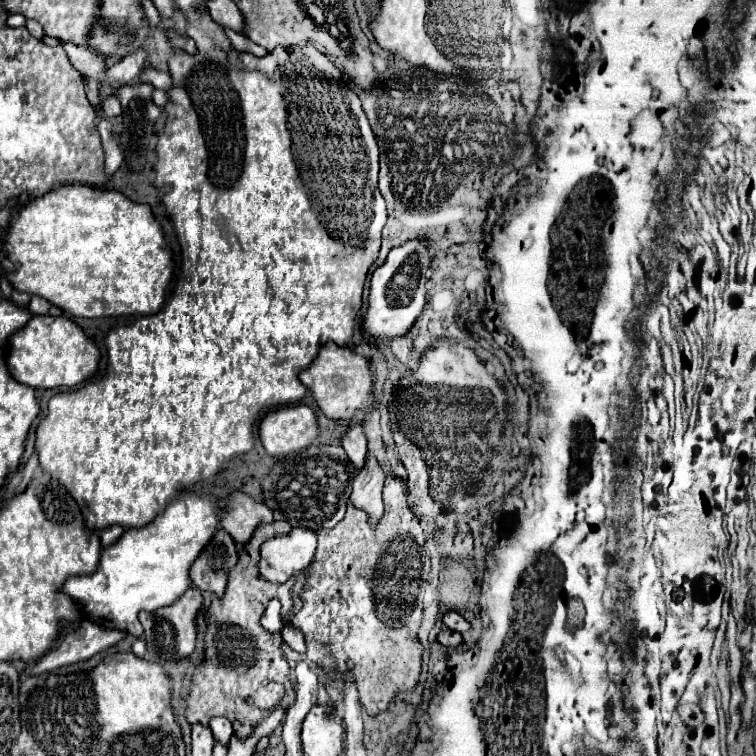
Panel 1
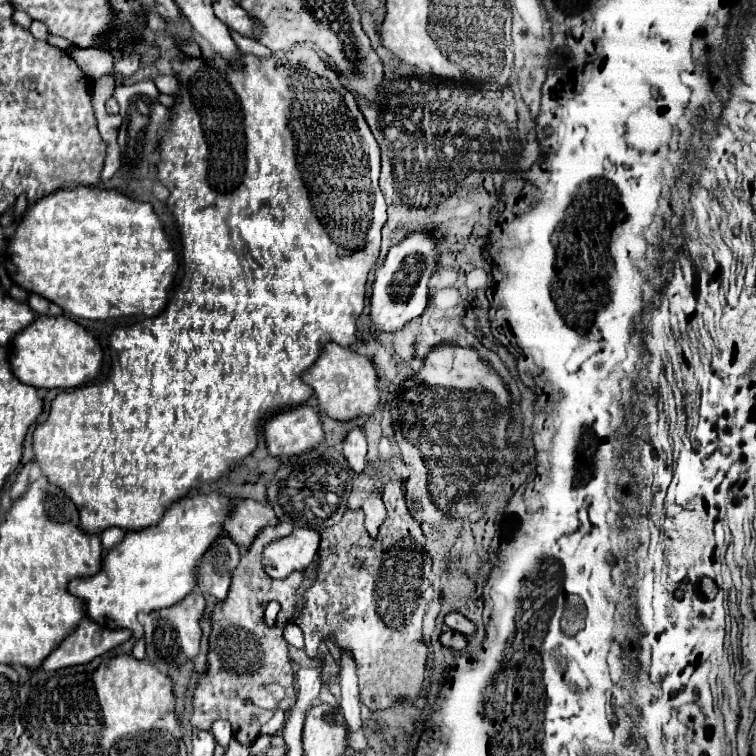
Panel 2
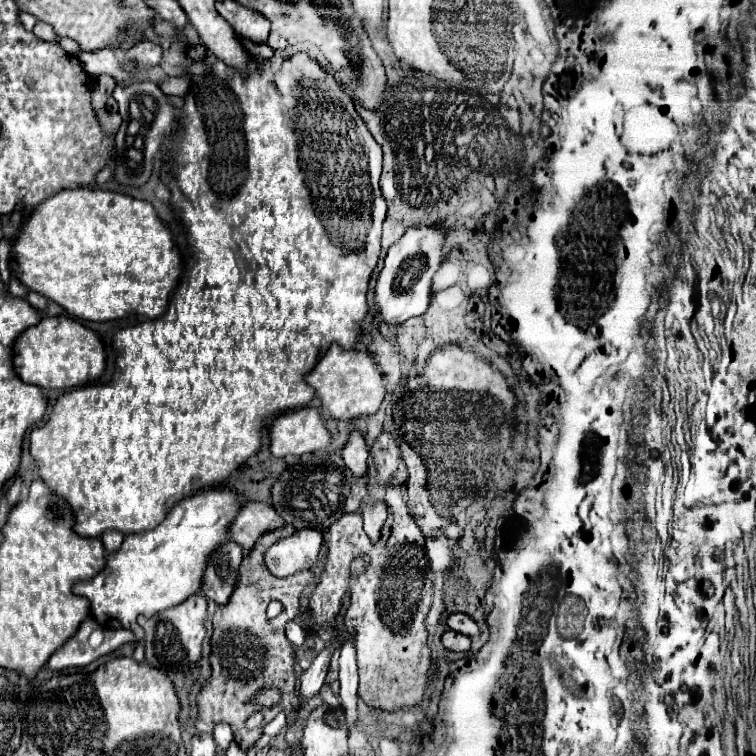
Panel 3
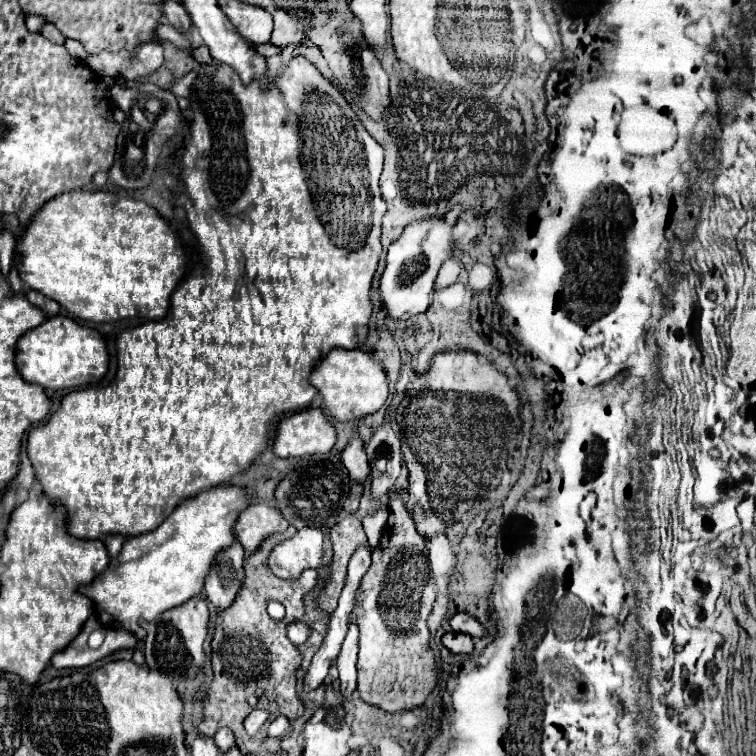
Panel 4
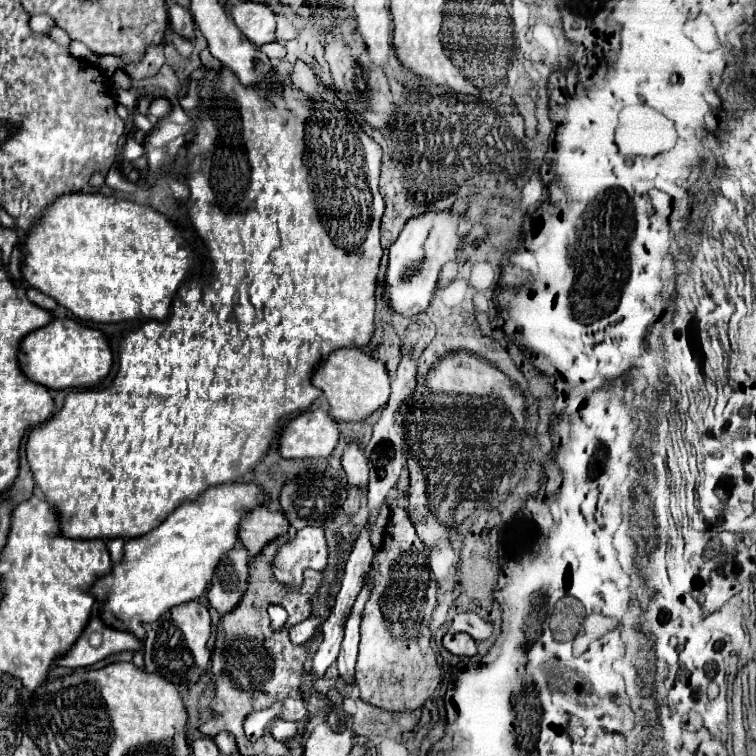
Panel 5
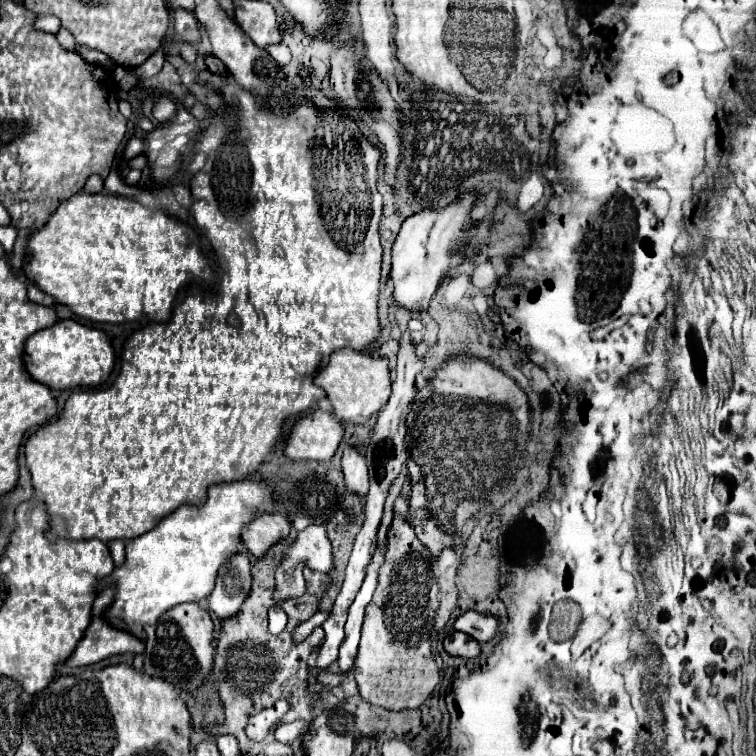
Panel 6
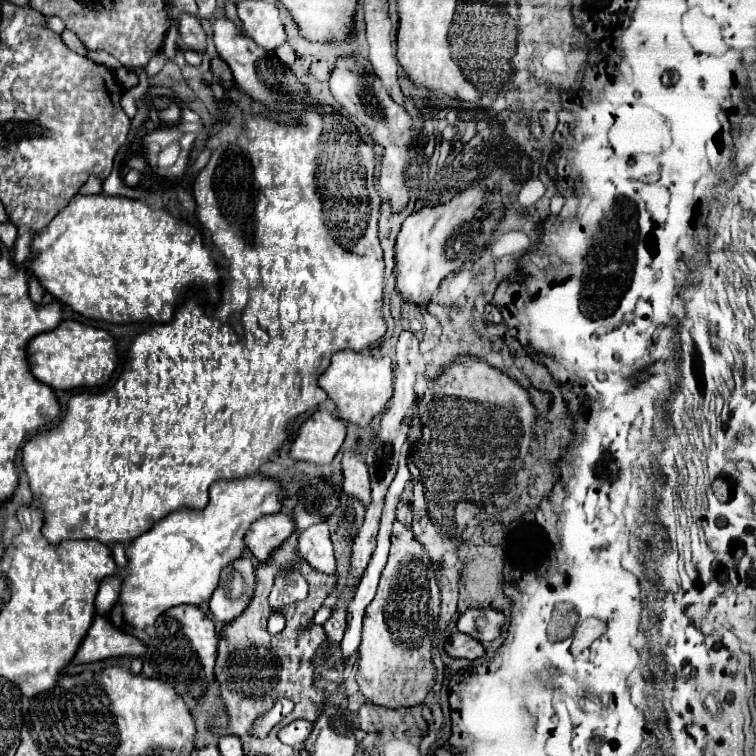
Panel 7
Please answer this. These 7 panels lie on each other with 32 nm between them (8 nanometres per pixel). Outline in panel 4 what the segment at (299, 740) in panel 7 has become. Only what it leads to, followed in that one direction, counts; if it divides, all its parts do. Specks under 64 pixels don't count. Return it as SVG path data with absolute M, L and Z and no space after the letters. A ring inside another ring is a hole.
M278 716L278 718L270 724L268 734L270 734L270 736L274 736L274 738L282 738L282 736L288 736L292 730L294 730L292 722L290 722L290 720L286 720L284 716Z

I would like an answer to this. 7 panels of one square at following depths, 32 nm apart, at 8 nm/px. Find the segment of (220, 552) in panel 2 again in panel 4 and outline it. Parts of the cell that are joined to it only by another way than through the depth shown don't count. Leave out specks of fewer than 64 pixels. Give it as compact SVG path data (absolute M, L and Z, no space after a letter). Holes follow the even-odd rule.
M234 542L228 550L218 554L204 586L206 598L218 610L228 608L228 604L236 600L236 592L240 592L240 584L244 584L244 560L246 552L240 542Z

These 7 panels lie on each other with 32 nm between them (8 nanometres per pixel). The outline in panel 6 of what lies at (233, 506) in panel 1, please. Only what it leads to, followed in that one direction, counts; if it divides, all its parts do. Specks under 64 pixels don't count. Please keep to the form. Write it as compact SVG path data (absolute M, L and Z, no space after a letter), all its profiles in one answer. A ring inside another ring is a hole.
M260 514L244 528L242 542L252 556L264 558L264 552L272 548L272 544L276 544L280 538L286 538L290 534L290 528L292 522L286 514Z

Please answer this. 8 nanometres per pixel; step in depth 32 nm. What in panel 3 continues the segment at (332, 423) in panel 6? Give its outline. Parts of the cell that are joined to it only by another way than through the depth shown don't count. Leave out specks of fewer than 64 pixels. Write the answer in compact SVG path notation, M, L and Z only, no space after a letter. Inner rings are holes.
M310 406L278 416L270 426L270 436L272 436L270 452L278 458L284 458L288 454L302 456L302 454L310 454L318 450L328 450L332 446L332 432L328 430L326 420L322 418L318 408L310 408Z

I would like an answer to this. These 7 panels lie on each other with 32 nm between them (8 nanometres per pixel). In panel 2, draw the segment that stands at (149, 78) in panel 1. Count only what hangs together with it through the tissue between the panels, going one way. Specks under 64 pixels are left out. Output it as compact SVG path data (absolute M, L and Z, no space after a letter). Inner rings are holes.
M158 76L154 82L162 94L178 94L182 88L182 82L176 76Z

